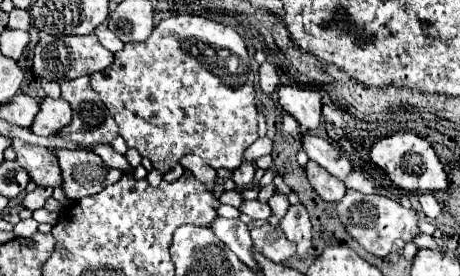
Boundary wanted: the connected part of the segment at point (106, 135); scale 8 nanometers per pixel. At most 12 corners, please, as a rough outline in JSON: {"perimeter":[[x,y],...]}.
{"perimeter":[[86,75],[62,83],[72,121],[60,137],[92,149],[118,137]]}

